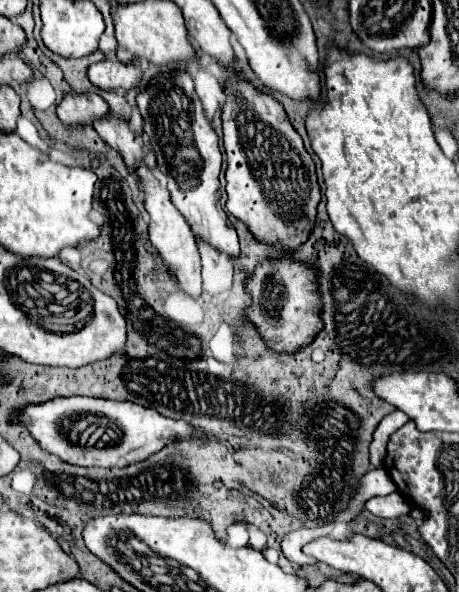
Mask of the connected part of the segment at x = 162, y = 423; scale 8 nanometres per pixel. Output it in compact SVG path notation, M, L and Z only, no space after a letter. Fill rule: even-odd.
M82 396L58 398L38 406L26 406L20 416L44 450L78 466L122 468L134 462L142 462L154 452L162 450L174 438L186 438L194 432L184 420L166 418L156 410L142 408L134 402L116 402L104 398L82 398ZM90 416L94 416L94 420L86 422L90 426L80 434L72 434L70 422Z

